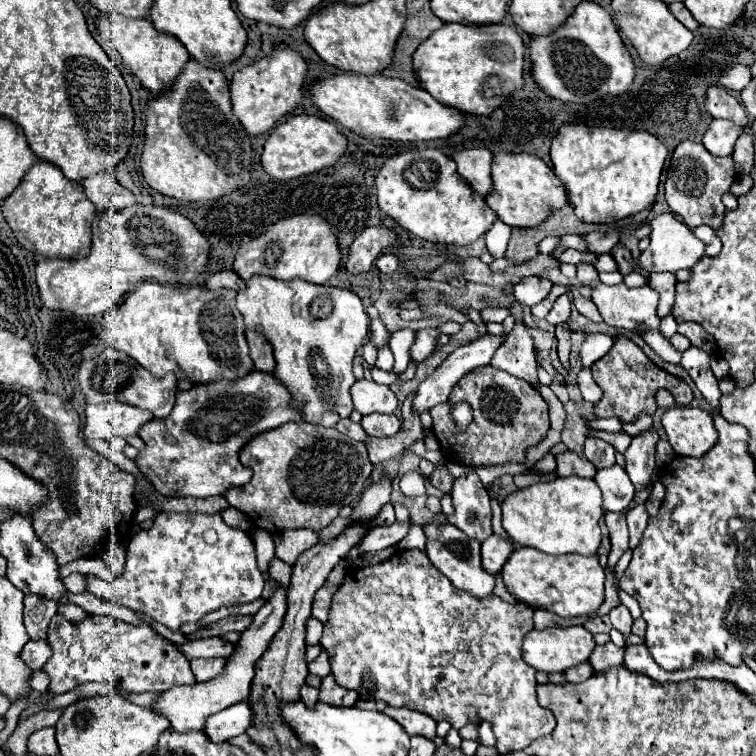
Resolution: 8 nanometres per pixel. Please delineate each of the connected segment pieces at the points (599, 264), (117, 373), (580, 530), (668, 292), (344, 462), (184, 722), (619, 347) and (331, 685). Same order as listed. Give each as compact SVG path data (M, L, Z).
M610 253L600 255L598 261L594 263L594 267L596 267L600 273L602 273L602 271L616 271L616 269L618 269L618 265L616 265L616 261L614 261L614 257L612 257Z
M112 347L102 351L98 357L84 361L80 365L78 379L88 403L102 403L108 399L116 399L122 403L132 403L134 407L140 407L140 409L150 409L154 417L168 417L174 407L174 393L176 393L174 373L166 373L166 377L154 377L132 357Z
M576 475L564 479L556 477L550 483L538 483L508 495L502 503L502 527L514 543L534 547L550 555L596 555L602 541L598 525L602 513L602 497L594 479Z
M652 273L650 287L660 291L660 317L666 317L672 311L676 295L676 275L674 273Z
M284 423L268 433L256 435L240 455L242 465L252 467L254 475L250 483L230 489L224 497L226 501L240 509L254 527L266 529L272 535L282 529L314 529L320 531L332 523L344 505L354 507L366 487L366 481L372 473L372 463L368 461L368 451L364 443L358 443L336 429L326 429L312 423Z
M278 589L266 601L266 605L254 615L252 625L246 631L242 631L236 653L228 659L224 671L216 679L204 681L204 683L194 683L194 685L184 685L184 687L172 687L166 693L162 693L162 697L158 699L158 703L152 709L166 715L168 721L172 723L172 729L176 729L178 733L188 733L188 731L200 731L204 727L206 719L210 715L214 715L216 711L222 711L234 703L248 699L250 685L254 679L254 665L260 659L260 655L264 653L264 649L268 647L272 635L280 629L280 621L284 619L284 615L286 615L286 605L284 607L280 605L280 589Z
M618 335L614 339L616 341L614 341L612 349L592 365L594 381L604 391L604 397L594 405L594 413L598 417L618 417L620 421L634 421L642 411L652 415L656 411L654 393L662 387L668 389L676 397L678 405L690 405L694 395L692 395L690 385L684 379L674 377L674 375L666 373L664 369L660 369L656 363L652 363L646 357L646 353L628 337Z
M326 675L320 685L320 701L334 707L352 707L358 701L358 693L340 687L332 675Z

